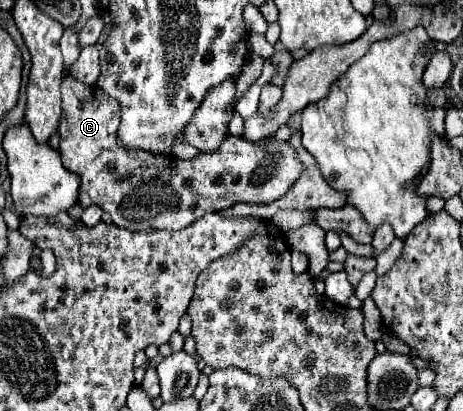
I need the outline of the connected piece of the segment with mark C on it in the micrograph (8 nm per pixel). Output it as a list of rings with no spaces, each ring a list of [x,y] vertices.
[[[66,77],[60,85],[62,91],[62,121],[60,121],[60,153],[64,167],[76,175],[80,175],[80,191],[78,203],[82,207],[100,205],[102,211],[110,213],[112,223],[124,229],[184,229],[192,225],[206,213],[226,211],[236,203],[270,203],[278,197],[286,195],[286,189],[298,181],[302,175],[302,165],[298,165],[298,153],[288,141],[278,141],[270,137],[264,145],[248,143],[242,137],[228,135],[220,149],[214,153],[198,155],[196,159],[182,161],[178,157],[152,155],[144,151],[122,149],[116,139],[118,123],[120,123],[120,105],[108,93],[98,89],[96,85],[84,85],[74,77]]]

